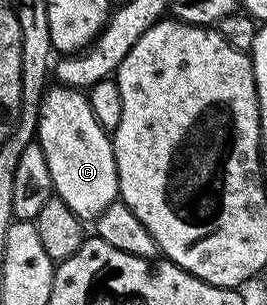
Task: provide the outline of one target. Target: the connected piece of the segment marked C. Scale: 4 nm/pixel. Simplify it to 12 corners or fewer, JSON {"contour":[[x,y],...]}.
{"contour":[[50,85],[35,141],[54,195],[96,220],[118,201],[110,131],[84,89]]}

